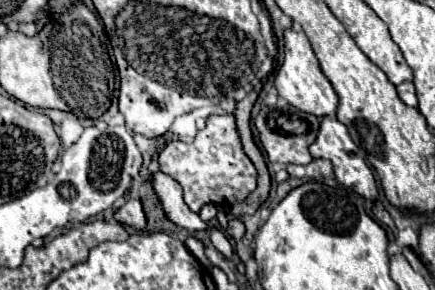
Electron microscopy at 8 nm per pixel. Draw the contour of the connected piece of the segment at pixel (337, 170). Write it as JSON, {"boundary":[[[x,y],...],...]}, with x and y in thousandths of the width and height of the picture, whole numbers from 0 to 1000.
{"boundary":[[[749,400],[740,414],[740,434],[736,434],[736,455],[731,455],[731,483],[713,503],[713,531],[722,545],[745,545],[745,552],[759,552],[763,572],[768,572],[768,607],[777,621],[777,634],[823,662],[832,683],[841,690],[855,690],[864,697],[869,683],[869,648],[864,648],[864,628],[860,628],[860,607],[855,607],[855,586],[846,579],[841,566],[841,531],[805,483],[800,469],[800,448],[791,428],[782,428],[772,407],[759,407]]]}

